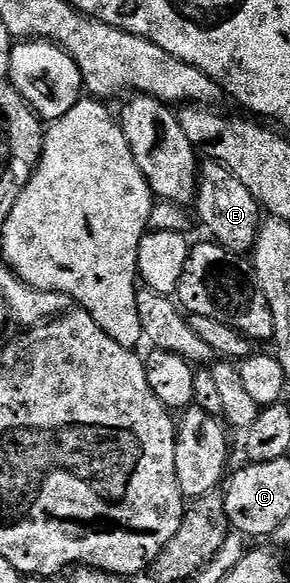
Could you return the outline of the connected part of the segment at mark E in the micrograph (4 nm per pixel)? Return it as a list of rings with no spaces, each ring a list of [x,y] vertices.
[[[208,160],[203,163],[202,177],[198,187],[198,207],[204,214],[208,214],[208,226],[212,229],[211,237],[227,250],[237,252],[251,251],[256,245],[256,238],[260,235],[262,225],[262,207],[252,195],[250,188],[238,180],[222,163]]]

